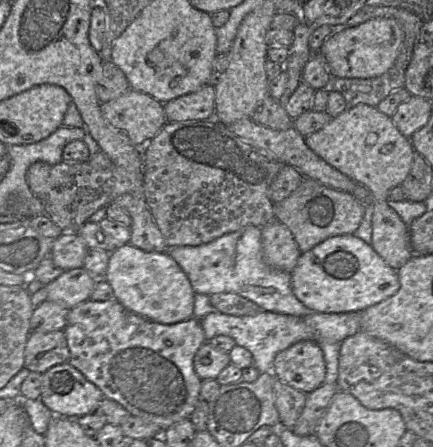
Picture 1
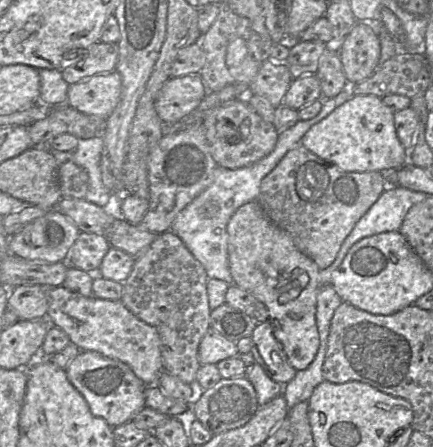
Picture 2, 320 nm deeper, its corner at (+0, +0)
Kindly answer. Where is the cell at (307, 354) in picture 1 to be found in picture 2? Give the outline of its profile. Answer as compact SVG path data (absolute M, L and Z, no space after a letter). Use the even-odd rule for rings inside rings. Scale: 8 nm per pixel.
M250 201L235 211L227 224L227 240L234 284L266 306L273 335L289 364L296 371L306 369L319 347L315 312L320 269L295 246L287 232L268 218L257 201Z

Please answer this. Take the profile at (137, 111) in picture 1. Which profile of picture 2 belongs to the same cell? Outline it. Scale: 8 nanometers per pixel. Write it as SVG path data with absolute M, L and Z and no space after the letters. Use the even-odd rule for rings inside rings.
M114 70L69 85L66 105L87 115L107 118L118 105L121 93L121 76Z

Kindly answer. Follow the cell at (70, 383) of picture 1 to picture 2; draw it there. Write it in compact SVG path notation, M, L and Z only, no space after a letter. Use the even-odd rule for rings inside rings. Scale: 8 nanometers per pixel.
M81 351L65 370L68 380L84 397L91 413L104 419L112 428L132 421L145 407L144 391L147 386L127 364L119 360L94 351Z

